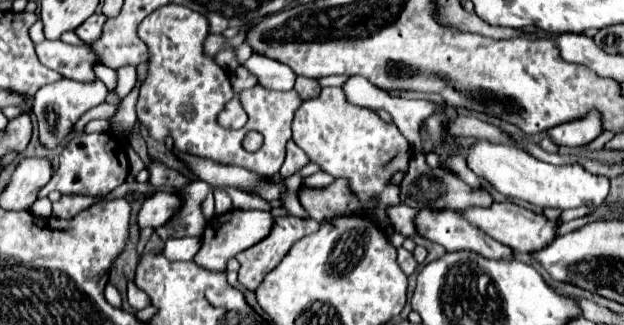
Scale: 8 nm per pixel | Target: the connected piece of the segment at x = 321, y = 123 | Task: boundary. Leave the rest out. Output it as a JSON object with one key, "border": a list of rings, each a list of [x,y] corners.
{"border":[[[322,88],[318,98],[306,100],[296,110],[292,140],[324,172],[332,174],[334,178],[350,180],[350,188],[360,200],[366,202],[372,196],[378,196],[376,214],[384,224],[388,224],[386,206],[400,204],[398,186],[392,186],[390,178],[398,170],[406,172],[412,158],[412,148],[408,140],[400,134],[396,124],[384,122],[374,110],[350,104],[342,88]]]}

